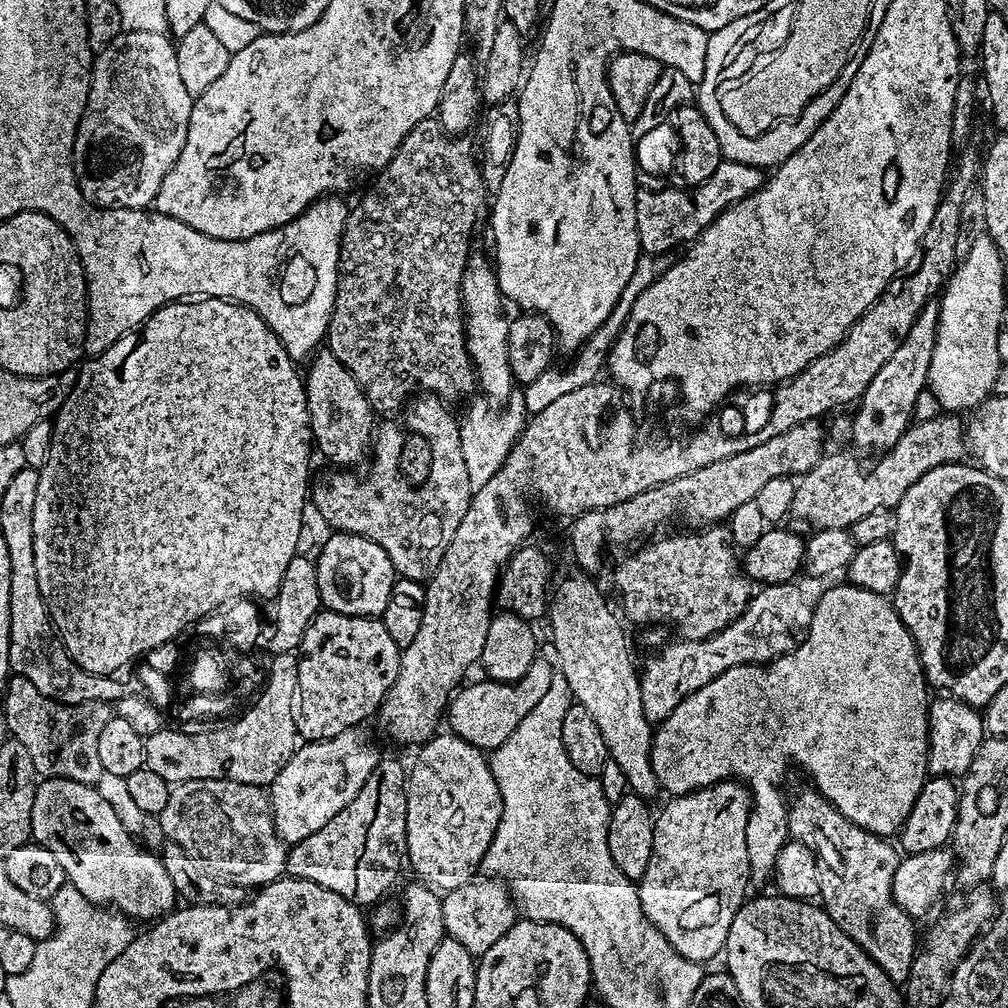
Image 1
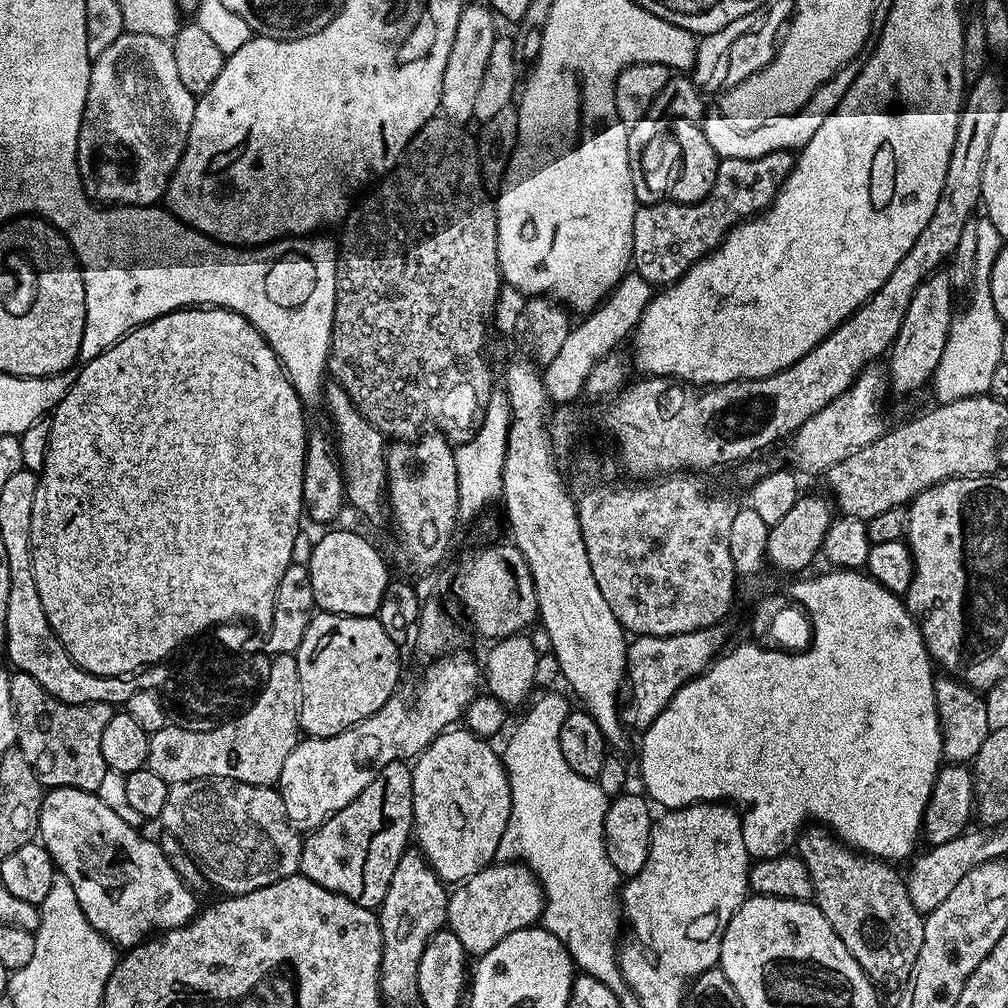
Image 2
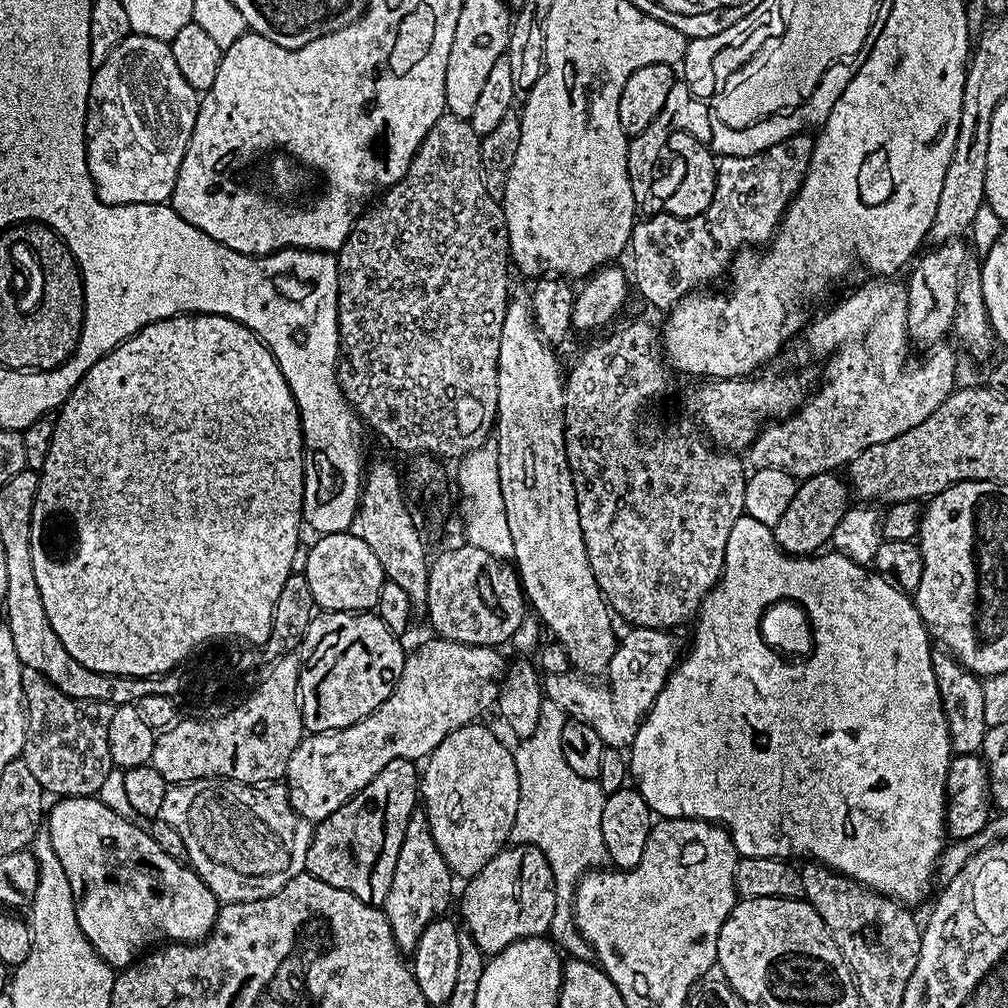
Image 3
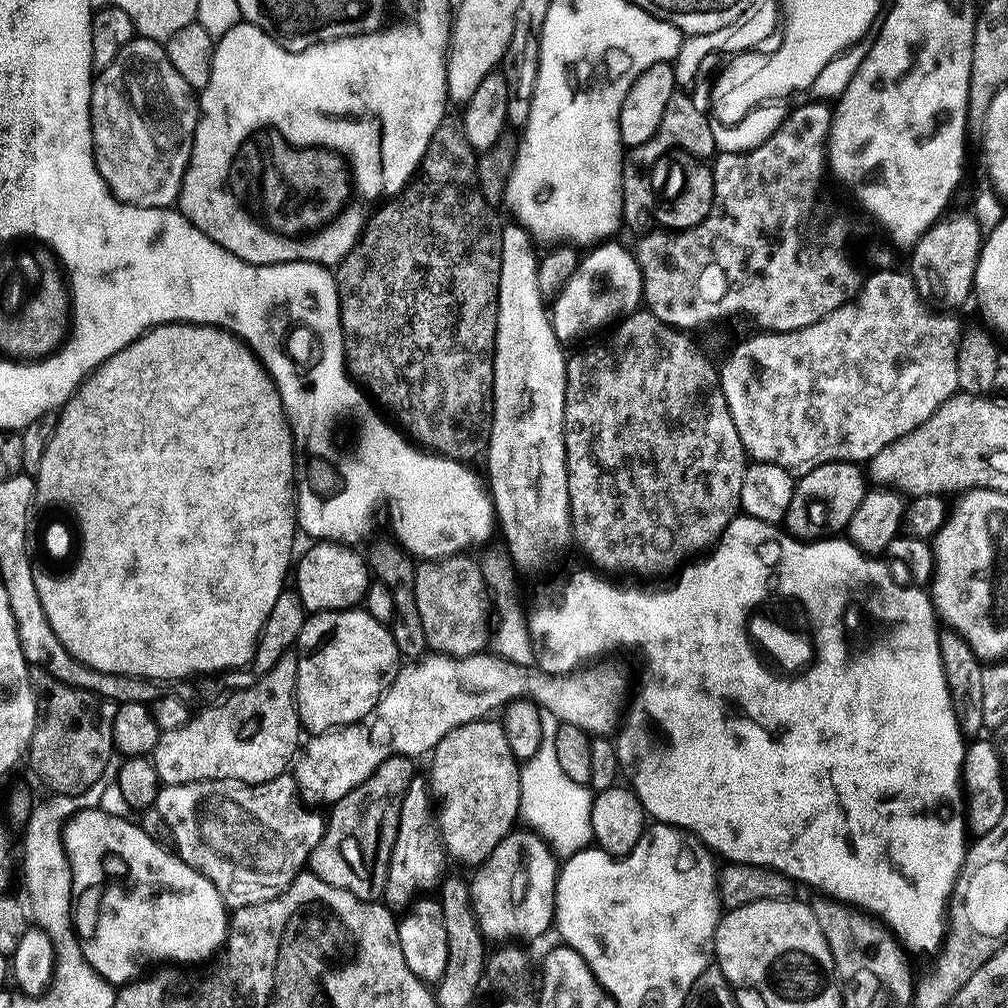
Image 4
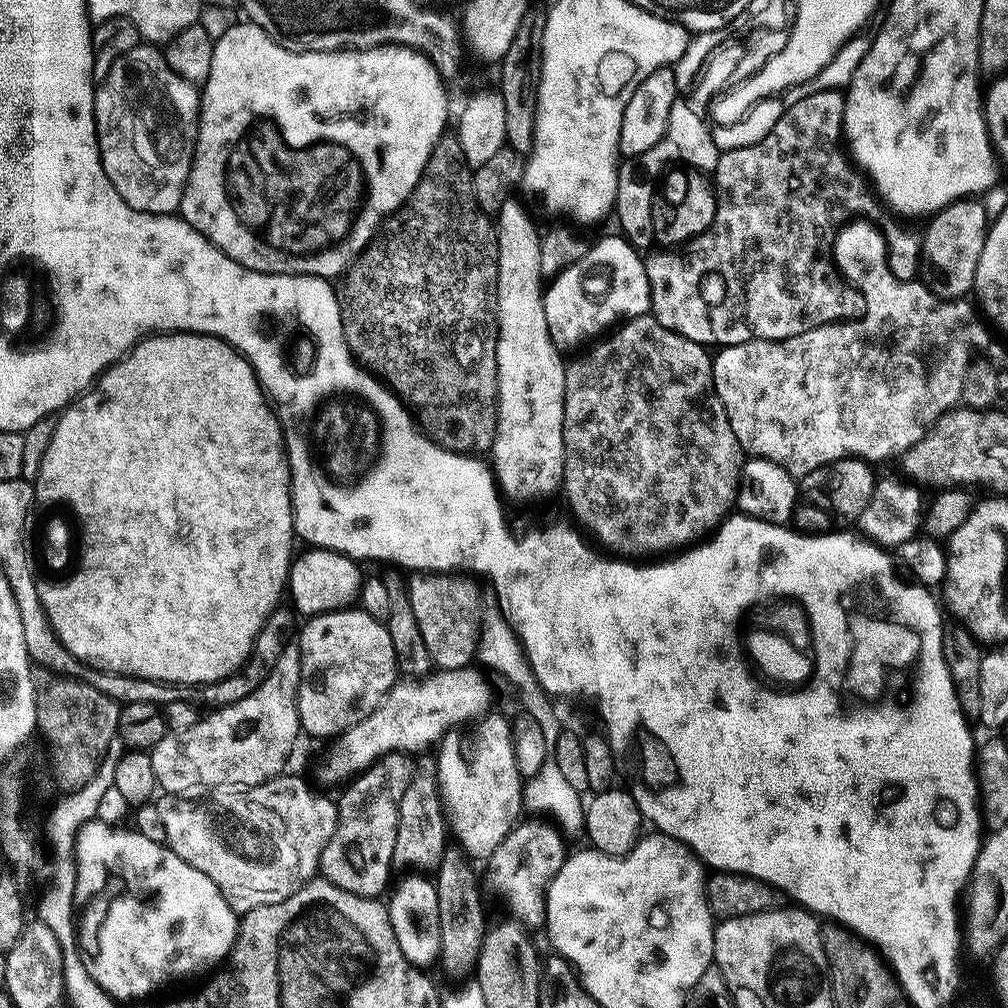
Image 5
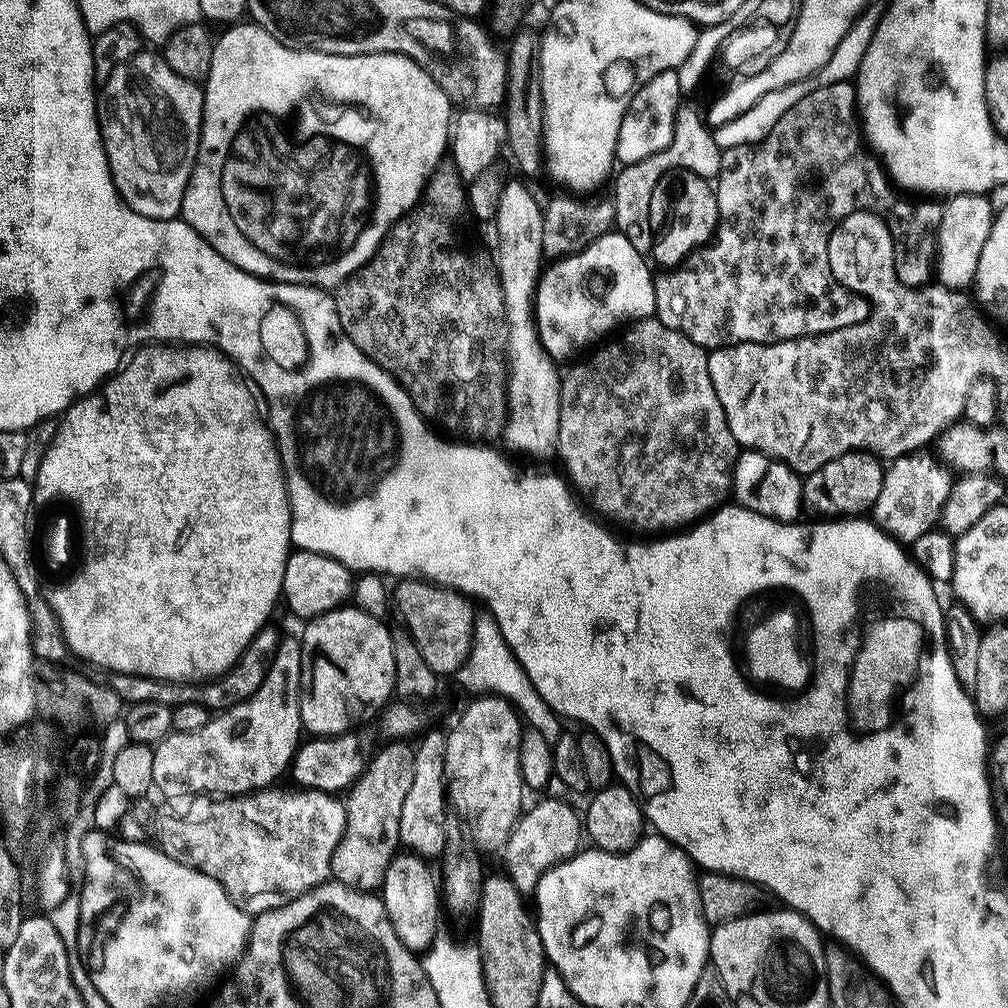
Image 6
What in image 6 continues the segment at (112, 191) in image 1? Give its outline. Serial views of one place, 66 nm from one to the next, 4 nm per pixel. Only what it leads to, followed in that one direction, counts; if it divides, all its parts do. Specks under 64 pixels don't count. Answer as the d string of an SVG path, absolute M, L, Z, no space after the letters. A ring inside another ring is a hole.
M141 50L118 65L110 78L103 81L98 92L96 115L100 122L100 143L104 145L108 159L108 173L120 197L146 218L177 219L200 149L200 127L204 121L203 87L197 81L174 74L163 55L156 53L155 56L152 52Z

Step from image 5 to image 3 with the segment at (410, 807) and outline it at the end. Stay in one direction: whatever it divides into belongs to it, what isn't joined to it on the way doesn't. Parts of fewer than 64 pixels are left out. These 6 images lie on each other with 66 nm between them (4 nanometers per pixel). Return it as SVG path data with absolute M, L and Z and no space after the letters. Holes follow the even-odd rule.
M417 810L406 822L406 834L402 838L402 850L398 850L398 862L394 862L394 882L390 882L390 894L386 894L382 905L389 922L392 937L401 953L411 953L416 947L422 930L431 920L445 915L448 903L453 903L452 883L454 877L448 863L442 858L423 811Z

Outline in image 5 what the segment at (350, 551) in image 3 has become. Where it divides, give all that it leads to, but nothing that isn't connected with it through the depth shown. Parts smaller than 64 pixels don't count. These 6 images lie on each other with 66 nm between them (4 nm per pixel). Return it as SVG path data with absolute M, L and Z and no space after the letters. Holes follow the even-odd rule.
M309 547L308 552L304 552L295 557L292 567L288 570L287 591L292 592L291 607L295 609L301 617L311 618L321 616L324 612L339 612L347 609L349 606L357 603L360 595L360 585L362 575L360 576L361 565L353 560L351 556L344 556L341 552L332 552L329 548Z

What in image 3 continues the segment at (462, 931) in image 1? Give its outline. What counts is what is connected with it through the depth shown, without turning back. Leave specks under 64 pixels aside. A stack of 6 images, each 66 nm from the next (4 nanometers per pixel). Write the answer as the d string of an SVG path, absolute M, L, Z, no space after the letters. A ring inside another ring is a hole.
M516 844L515 846L505 846L500 849L499 854L494 858L490 858L490 862L486 862L486 866L482 866L482 870L478 870L476 876L471 877L467 881L468 884L464 888L464 893L459 893L458 904L460 900L460 916L459 919L462 921L464 919L464 924L466 927L466 934L468 937L476 943L480 951L485 954L495 954L502 951L506 946L510 946L514 942L519 940L525 940L531 936L544 936L545 933L549 931L552 927L552 919L554 918L554 910L556 909L556 887L554 886L554 880L552 878L552 871L550 870L548 863L546 862L544 855L538 851L536 848L529 847L528 844Z

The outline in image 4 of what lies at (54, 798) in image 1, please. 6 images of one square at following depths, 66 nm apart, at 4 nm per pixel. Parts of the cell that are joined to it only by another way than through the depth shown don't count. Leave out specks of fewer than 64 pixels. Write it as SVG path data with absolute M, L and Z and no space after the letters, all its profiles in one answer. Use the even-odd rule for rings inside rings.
M99 807L77 812L63 826L64 850L68 856L70 870L72 871L72 890L74 896L74 927L80 938L80 949L84 960L90 962L90 966L102 979L107 980L113 986L123 986L139 977L145 971L147 964L155 960L168 962L176 961L196 963L198 960L207 961L217 950L223 949L224 939L228 936L229 913L226 911L224 899L218 894L218 890L198 870L194 870L185 860L180 859L175 851L163 848L160 840L155 840L141 830L139 823L131 819L114 817L104 812Z

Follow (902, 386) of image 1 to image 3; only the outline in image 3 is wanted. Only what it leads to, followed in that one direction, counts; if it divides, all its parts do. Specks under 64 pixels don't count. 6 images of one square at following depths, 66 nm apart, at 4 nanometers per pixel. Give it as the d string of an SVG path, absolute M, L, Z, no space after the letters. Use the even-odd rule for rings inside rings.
M963 239L947 240L945 244L929 247L927 249L929 252L925 251L911 265L912 273L909 274L908 280L906 279L908 338L913 345L921 344L924 350L939 345L943 341L940 339L952 332L954 310L958 310L958 282L962 266L966 266L966 262L970 259L969 245L966 246L964 243Z

